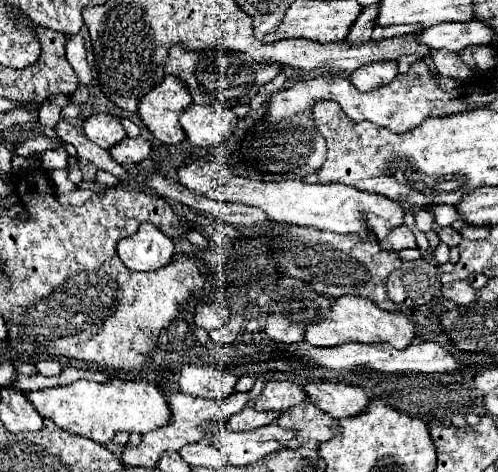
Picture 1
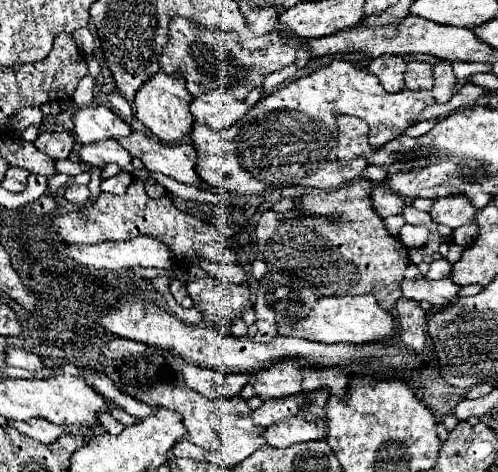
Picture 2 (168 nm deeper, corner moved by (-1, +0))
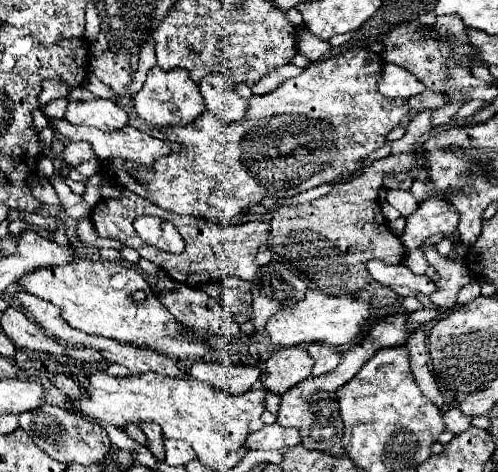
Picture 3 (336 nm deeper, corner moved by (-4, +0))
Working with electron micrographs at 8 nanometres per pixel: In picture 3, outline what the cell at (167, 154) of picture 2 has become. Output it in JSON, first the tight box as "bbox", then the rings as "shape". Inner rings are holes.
{"bbox":[50,120,184,168],"shape":[[[50,120],[50,126],[54,130],[58,130],[62,136],[70,138],[70,140],[84,140],[84,142],[90,142],[94,146],[94,152],[100,160],[108,160],[108,158],[122,158],[122,160],[132,160],[136,164],[142,164],[146,168],[152,168],[152,164],[160,158],[160,156],[168,156],[172,152],[180,152],[184,146],[178,144],[178,142],[164,142],[164,140],[158,140],[158,138],[152,138],[152,136],[146,136],[146,132],[138,130],[138,128],[124,128],[122,132],[102,132],[98,128],[90,128],[90,126],[74,126],[66,120]]]}

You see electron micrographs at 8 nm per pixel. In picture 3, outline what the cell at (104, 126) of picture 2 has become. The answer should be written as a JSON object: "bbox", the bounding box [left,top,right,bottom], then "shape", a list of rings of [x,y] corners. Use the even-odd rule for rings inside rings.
{"bbox":[64,100,128,132],"shape":[[[92,100],[92,102],[68,102],[64,118],[76,126],[94,126],[104,132],[116,132],[128,126],[128,114],[112,100]]]}

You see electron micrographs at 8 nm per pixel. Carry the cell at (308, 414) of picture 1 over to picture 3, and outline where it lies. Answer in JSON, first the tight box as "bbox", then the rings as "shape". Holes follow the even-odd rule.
{"bbox":[244,424,300,450],"shape":[[[270,424],[258,432],[252,432],[244,444],[248,444],[248,448],[252,450],[280,450],[280,448],[300,446],[300,432],[296,432],[296,428]]]}

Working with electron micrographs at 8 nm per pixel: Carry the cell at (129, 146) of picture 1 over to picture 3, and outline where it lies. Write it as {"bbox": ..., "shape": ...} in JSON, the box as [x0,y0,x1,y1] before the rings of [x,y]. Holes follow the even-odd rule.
{"bbox":[62,142,96,166],"shape":[[[70,142],[70,144],[64,148],[62,158],[64,158],[68,164],[78,166],[80,162],[86,162],[86,160],[96,158],[96,154],[92,152],[92,144],[84,144],[84,142]]]}

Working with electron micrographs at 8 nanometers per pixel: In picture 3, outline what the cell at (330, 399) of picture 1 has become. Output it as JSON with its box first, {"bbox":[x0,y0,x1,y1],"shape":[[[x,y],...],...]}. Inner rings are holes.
{"bbox":[306,344,342,376],"shape":[[[308,344],[306,350],[314,358],[312,376],[324,376],[324,374],[332,372],[334,368],[338,368],[338,364],[342,360],[338,352],[334,352],[330,346],[324,346],[324,344]]]}

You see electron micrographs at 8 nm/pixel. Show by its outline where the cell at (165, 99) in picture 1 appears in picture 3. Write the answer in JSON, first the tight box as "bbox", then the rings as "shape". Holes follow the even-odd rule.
{"bbox":[134,66,204,128],"shape":[[[154,66],[148,70],[148,78],[142,90],[134,96],[134,108],[138,118],[154,128],[170,128],[170,126],[188,126],[198,116],[204,114],[204,102],[198,86],[192,82],[188,72],[184,70],[162,70]]]}

